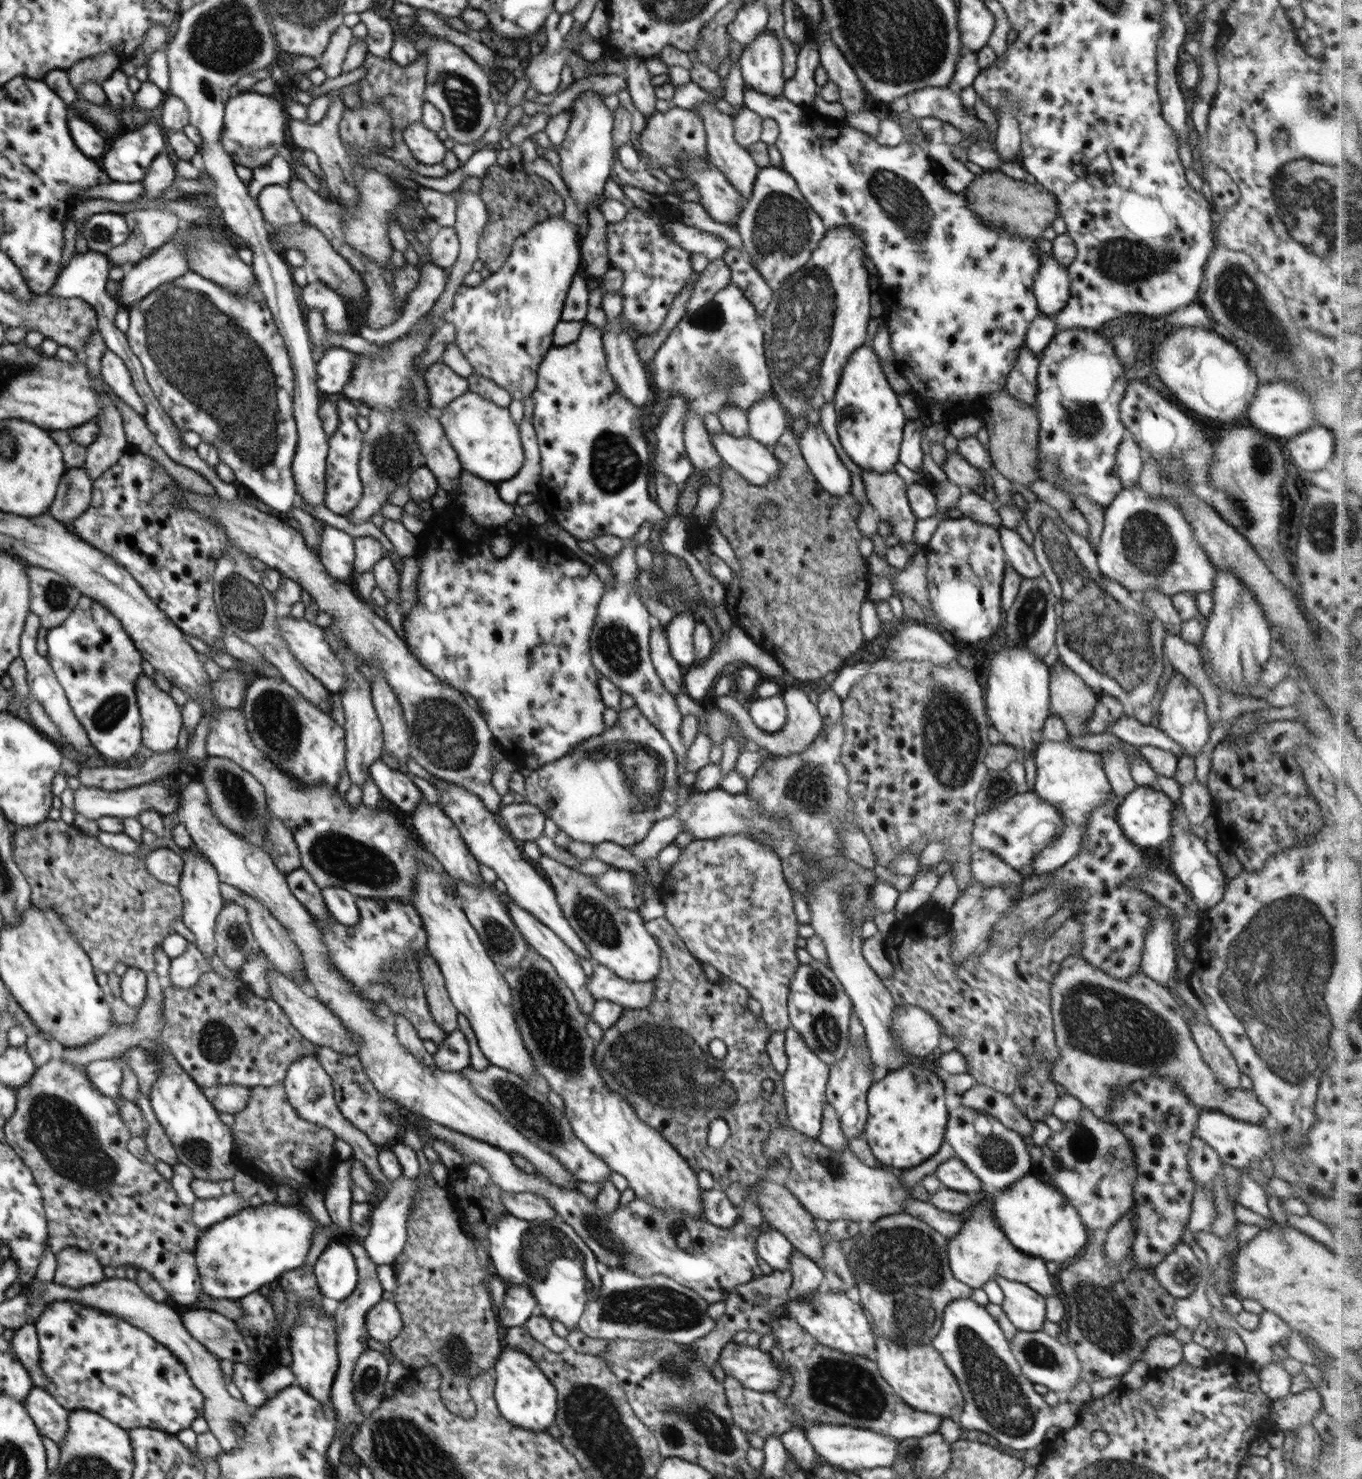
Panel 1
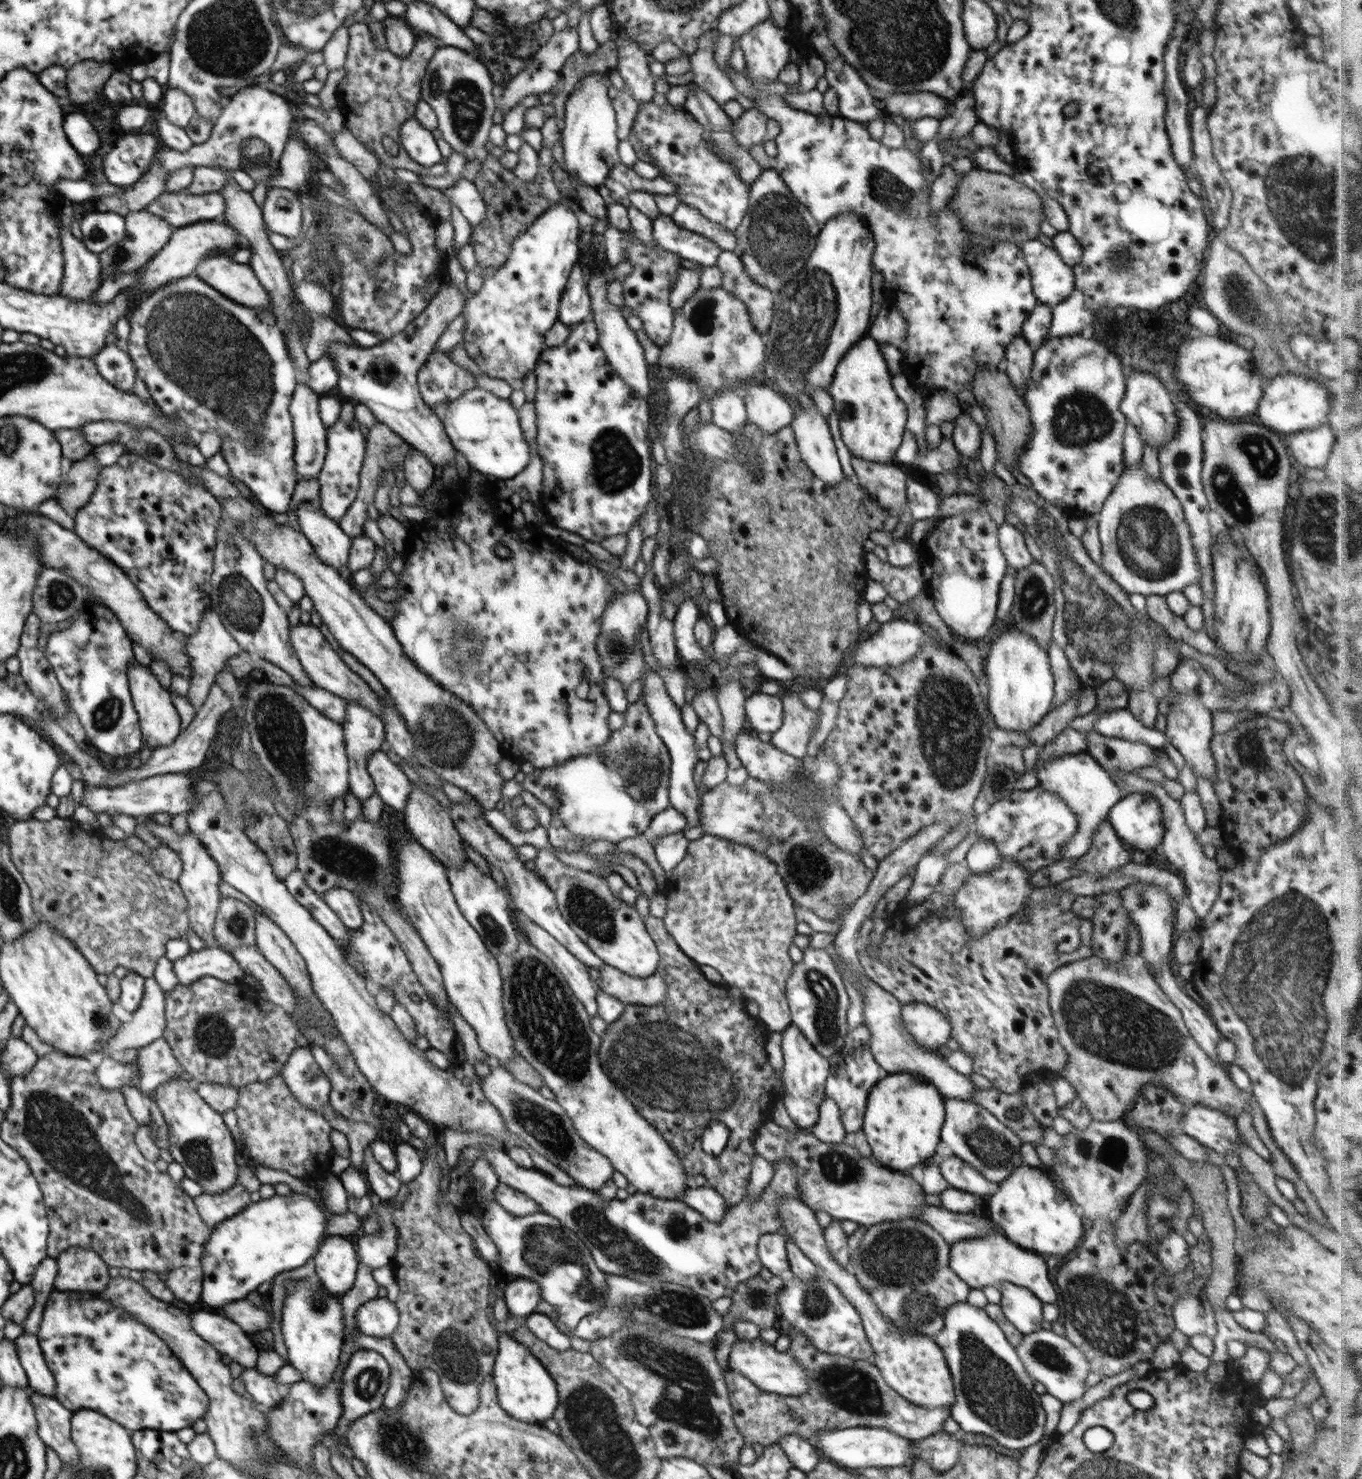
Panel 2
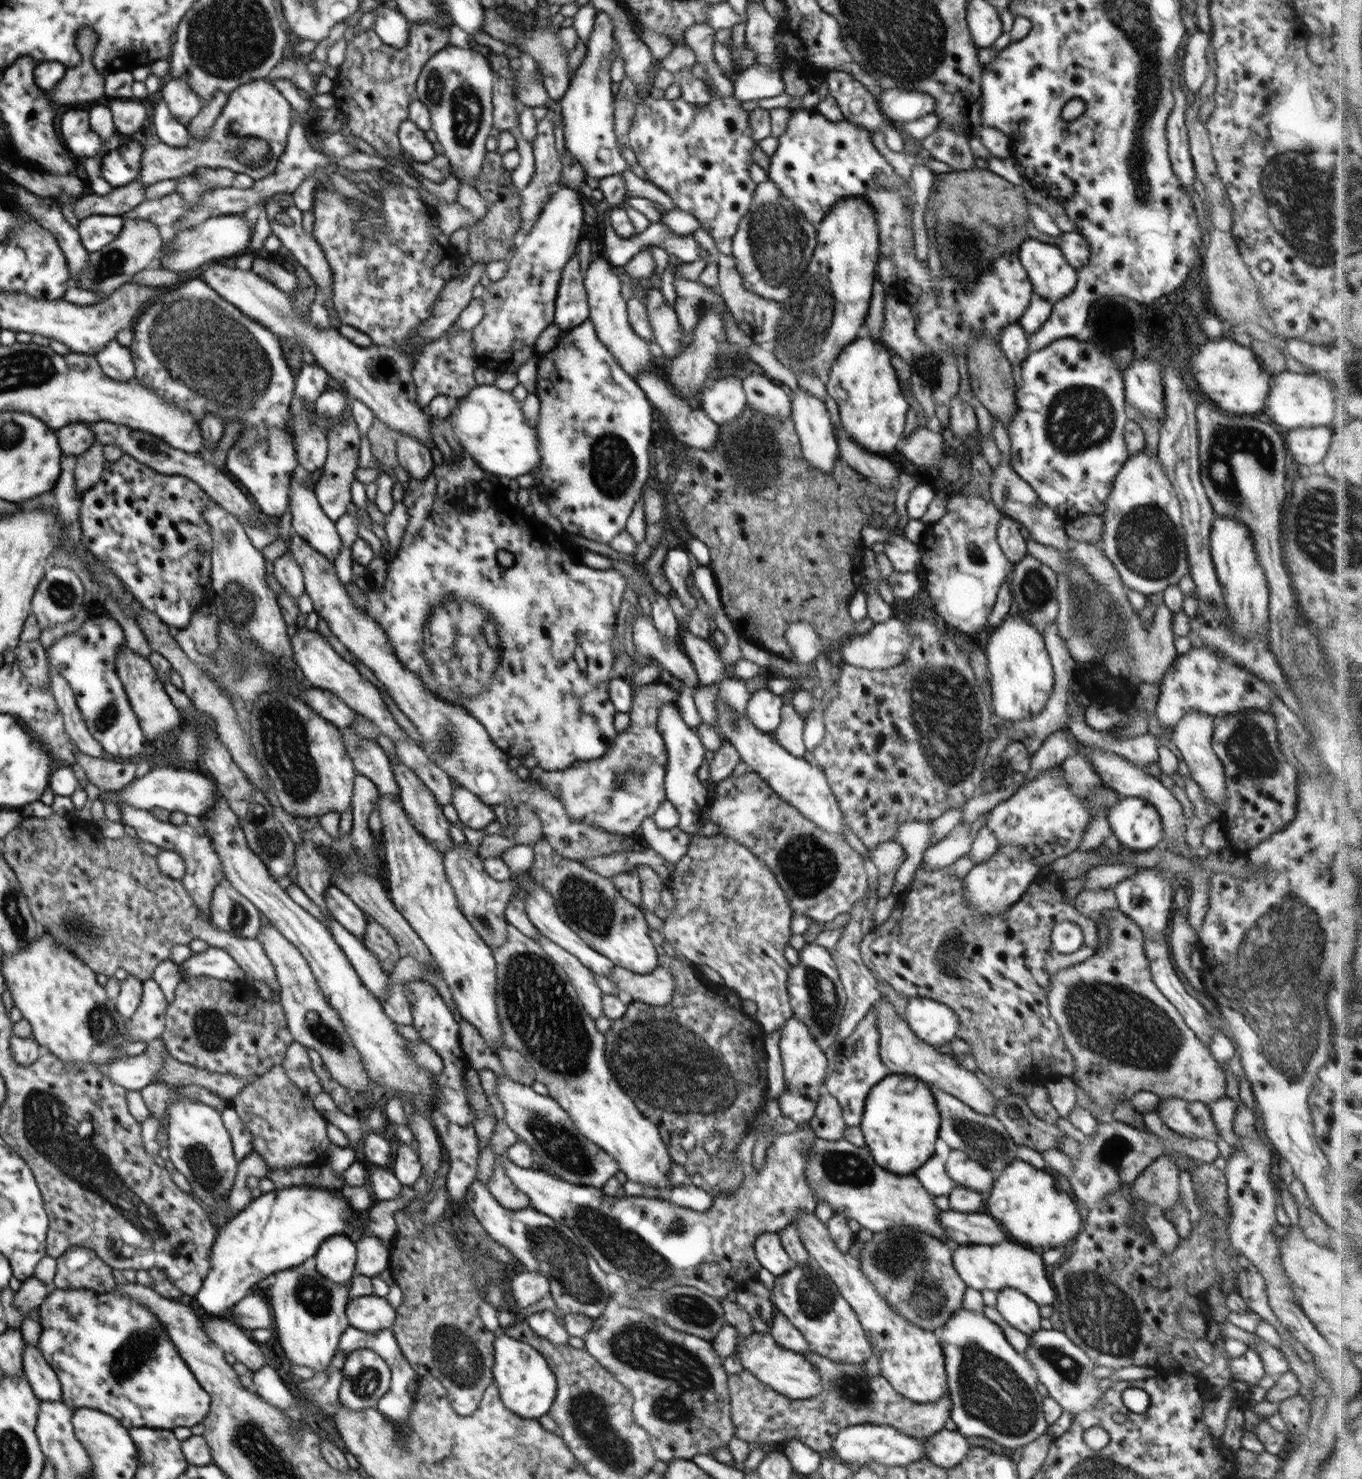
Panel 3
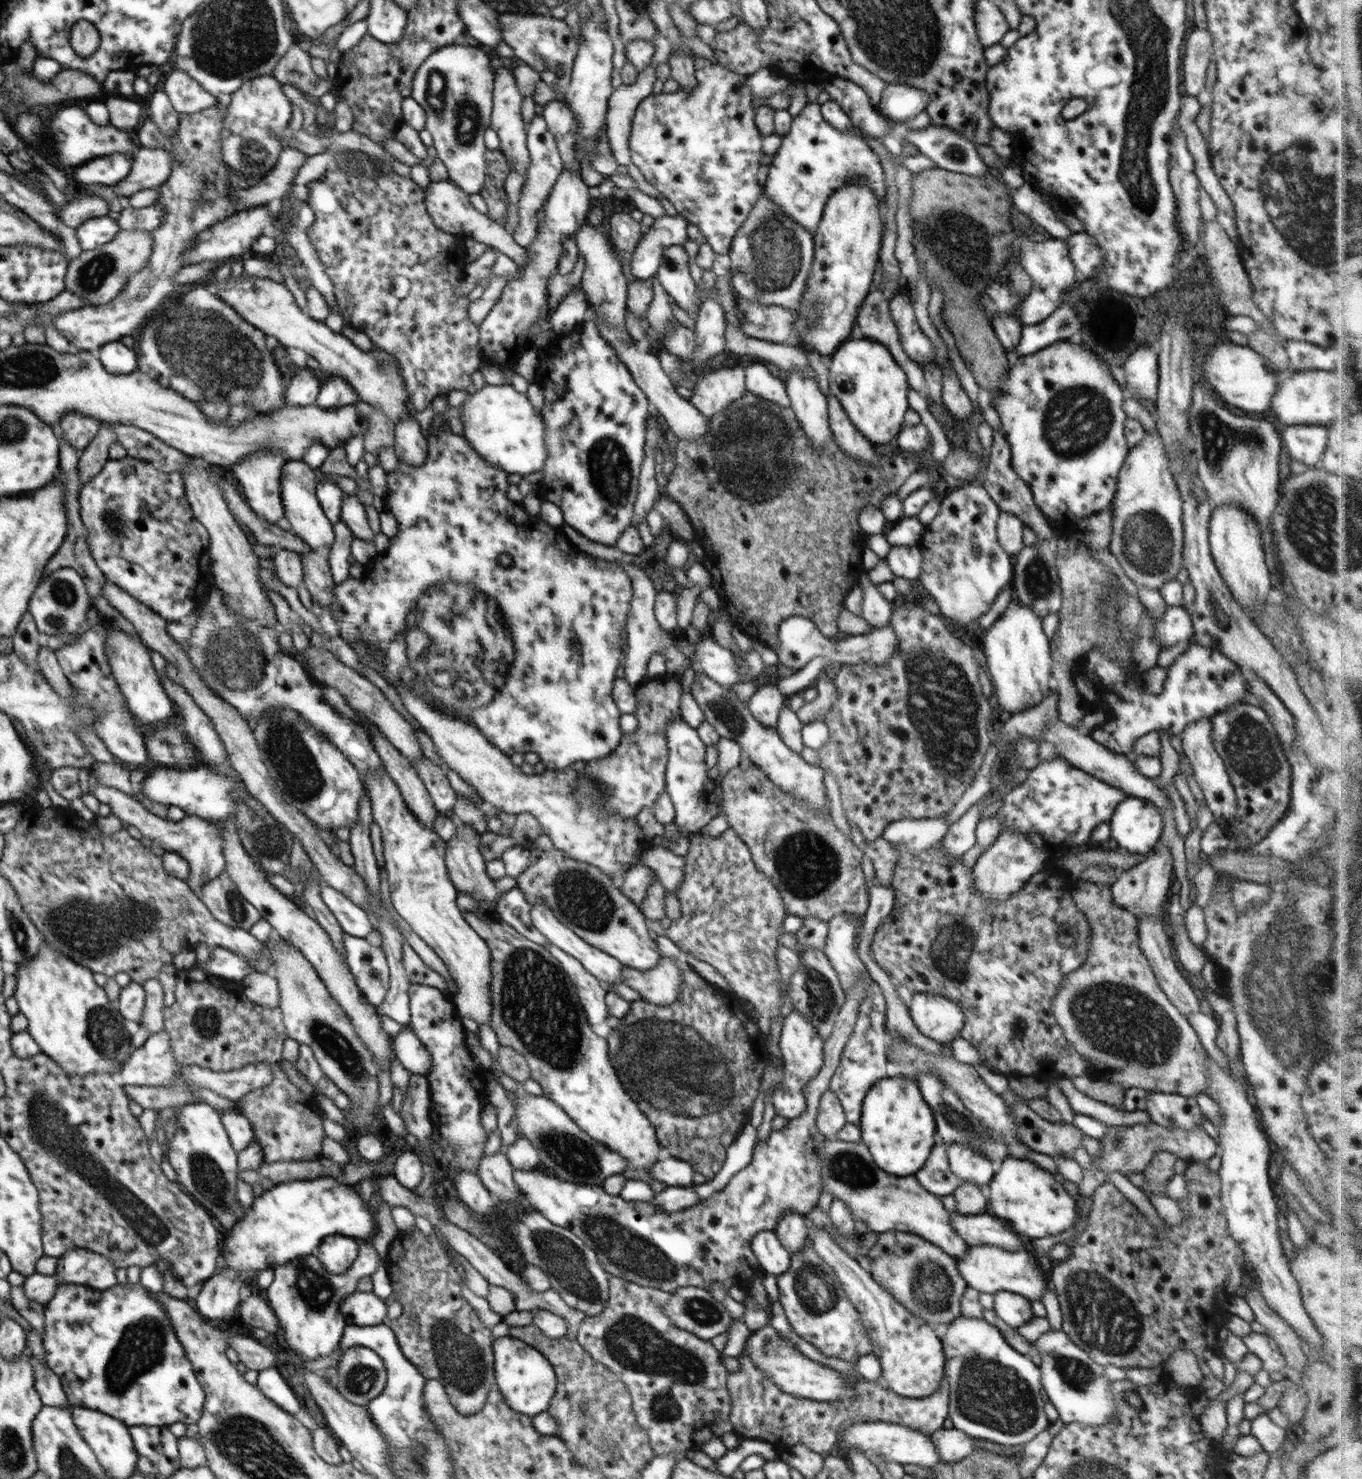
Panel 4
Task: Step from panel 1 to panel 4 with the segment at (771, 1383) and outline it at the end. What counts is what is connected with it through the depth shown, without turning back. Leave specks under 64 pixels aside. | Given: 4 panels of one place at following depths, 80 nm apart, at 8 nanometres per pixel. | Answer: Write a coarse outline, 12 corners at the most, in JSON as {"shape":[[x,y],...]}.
{"shape":[[771,1325],[745,1350],[782,1392],[853,1397],[840,1372],[802,1355]]}

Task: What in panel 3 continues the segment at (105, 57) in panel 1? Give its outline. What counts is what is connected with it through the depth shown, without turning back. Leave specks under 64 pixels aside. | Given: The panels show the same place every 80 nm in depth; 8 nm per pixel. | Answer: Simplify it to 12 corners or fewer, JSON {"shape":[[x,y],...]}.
{"shape":[[90,61],[67,69],[42,91],[60,105],[99,102],[105,76]]}

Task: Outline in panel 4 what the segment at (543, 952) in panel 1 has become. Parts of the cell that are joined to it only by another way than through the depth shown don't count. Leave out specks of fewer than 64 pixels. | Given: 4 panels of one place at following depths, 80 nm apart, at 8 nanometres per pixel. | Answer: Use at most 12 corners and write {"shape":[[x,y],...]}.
{"shape":[[545,947],[573,982],[591,1027],[609,1016],[607,986],[577,958]]}

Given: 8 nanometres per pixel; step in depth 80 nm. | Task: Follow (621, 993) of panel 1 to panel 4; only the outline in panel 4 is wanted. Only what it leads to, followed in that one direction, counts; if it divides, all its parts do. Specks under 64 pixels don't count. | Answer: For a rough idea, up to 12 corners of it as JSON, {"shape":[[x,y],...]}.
{"shape":[[662,957],[647,971],[624,967],[622,982],[650,1004],[681,992],[677,962]]}

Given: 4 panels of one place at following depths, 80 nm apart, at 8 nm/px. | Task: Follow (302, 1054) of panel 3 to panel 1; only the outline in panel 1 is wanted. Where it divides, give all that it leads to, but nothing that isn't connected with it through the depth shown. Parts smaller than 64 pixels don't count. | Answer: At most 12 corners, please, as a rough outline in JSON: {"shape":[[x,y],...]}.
{"shape":[[315,1055],[286,1071],[286,1098],[298,1117],[345,1140],[378,1190],[375,1145],[338,1110],[331,1079]]}

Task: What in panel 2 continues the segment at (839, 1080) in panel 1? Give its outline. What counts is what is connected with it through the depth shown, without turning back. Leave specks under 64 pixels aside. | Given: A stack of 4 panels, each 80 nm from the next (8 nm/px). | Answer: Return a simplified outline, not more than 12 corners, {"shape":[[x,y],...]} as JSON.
{"shape":[[867,1024],[829,1058],[825,1096],[847,1133],[863,1128],[870,1089],[887,1075]]}

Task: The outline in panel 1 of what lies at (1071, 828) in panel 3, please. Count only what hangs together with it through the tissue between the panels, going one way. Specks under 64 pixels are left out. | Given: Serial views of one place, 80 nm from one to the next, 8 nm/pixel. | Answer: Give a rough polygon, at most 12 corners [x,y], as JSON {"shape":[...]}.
{"shape":[[1033,791],[978,814],[972,841],[1024,876],[1064,830]]}

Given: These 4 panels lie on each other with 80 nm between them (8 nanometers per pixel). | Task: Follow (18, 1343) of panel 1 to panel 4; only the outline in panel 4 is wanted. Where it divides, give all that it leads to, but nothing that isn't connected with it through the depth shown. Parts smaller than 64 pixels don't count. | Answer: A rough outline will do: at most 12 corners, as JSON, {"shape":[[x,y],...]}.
{"shape":[[32,1356],[43,1406],[69,1407],[59,1376]]}

